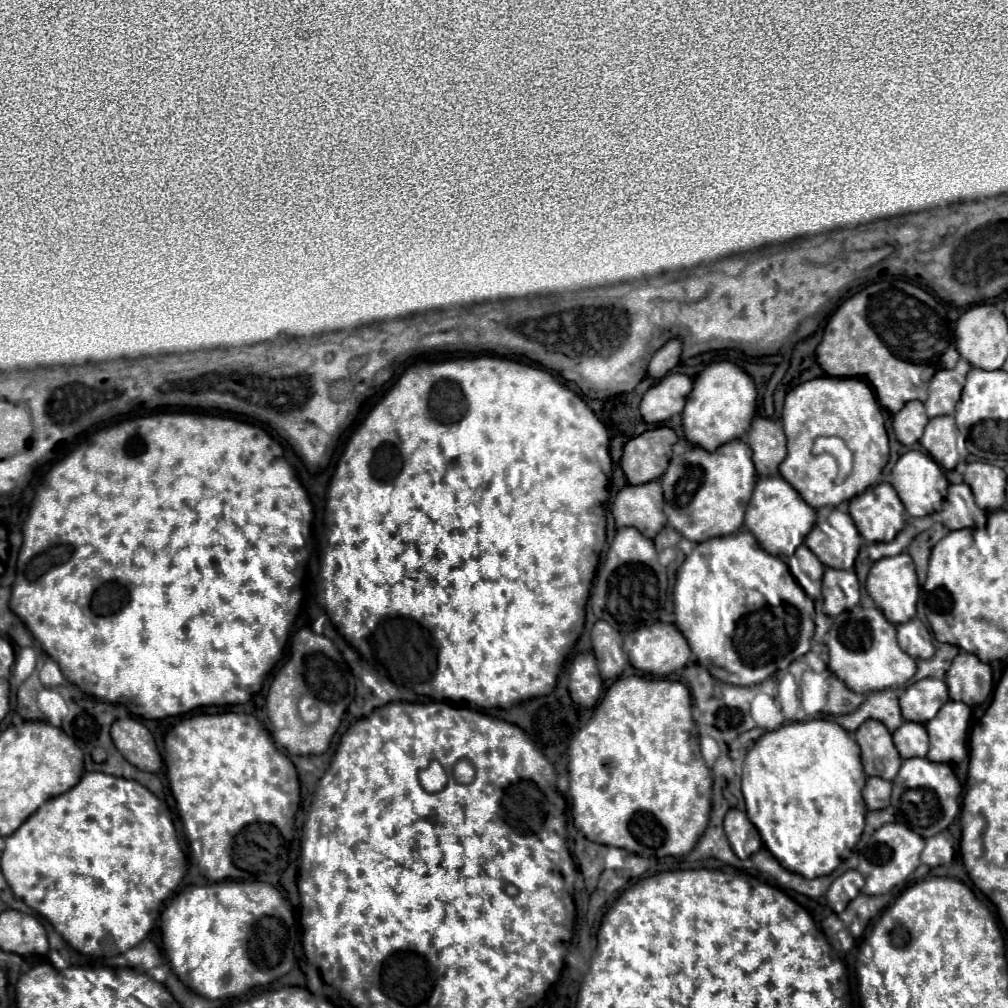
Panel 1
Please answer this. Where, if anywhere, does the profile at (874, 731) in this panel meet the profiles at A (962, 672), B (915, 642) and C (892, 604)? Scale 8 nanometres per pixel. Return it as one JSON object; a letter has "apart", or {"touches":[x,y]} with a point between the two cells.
{"A":"apart","B":"apart","C":"apart"}

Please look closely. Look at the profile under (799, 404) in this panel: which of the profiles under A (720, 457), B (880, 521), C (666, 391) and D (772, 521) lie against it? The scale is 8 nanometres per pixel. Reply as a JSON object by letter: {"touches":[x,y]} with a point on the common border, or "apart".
{"A":"apart","B":{"touches":[865,490]},"C":"apart","D":{"touches":[797,493]}}

